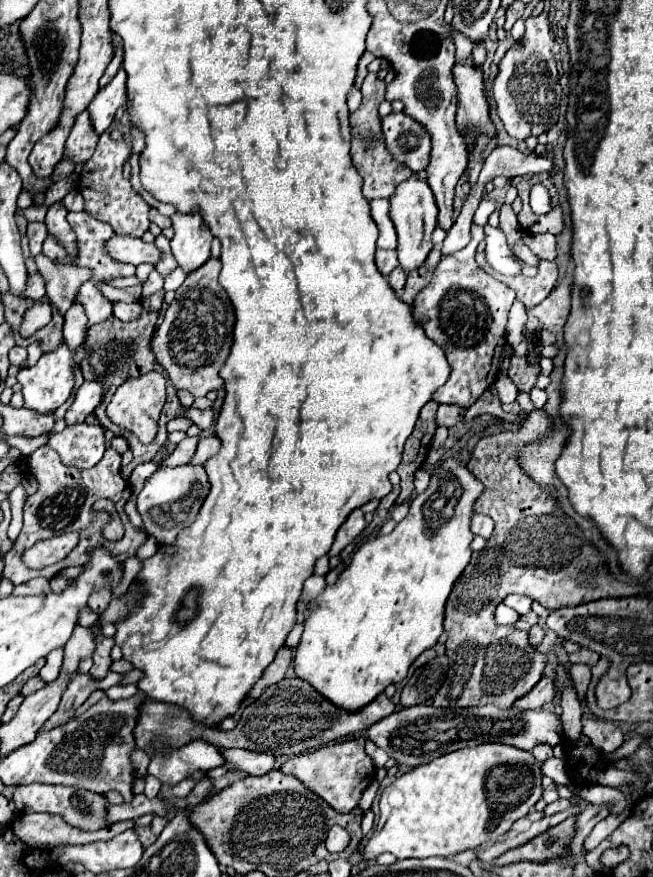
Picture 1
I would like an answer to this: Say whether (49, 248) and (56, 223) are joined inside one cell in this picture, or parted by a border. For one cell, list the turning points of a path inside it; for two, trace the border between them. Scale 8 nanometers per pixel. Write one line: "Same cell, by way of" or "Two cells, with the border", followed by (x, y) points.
Two cells, with the border (48, 235), (53, 236), (65, 248), (65, 255), (68, 255), (71, 258), (71, 263)

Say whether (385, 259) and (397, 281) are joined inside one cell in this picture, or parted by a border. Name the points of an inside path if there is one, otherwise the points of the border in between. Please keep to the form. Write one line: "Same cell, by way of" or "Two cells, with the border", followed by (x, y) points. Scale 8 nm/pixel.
Two cells, with the border (387, 277), (398, 266), (400, 266)

